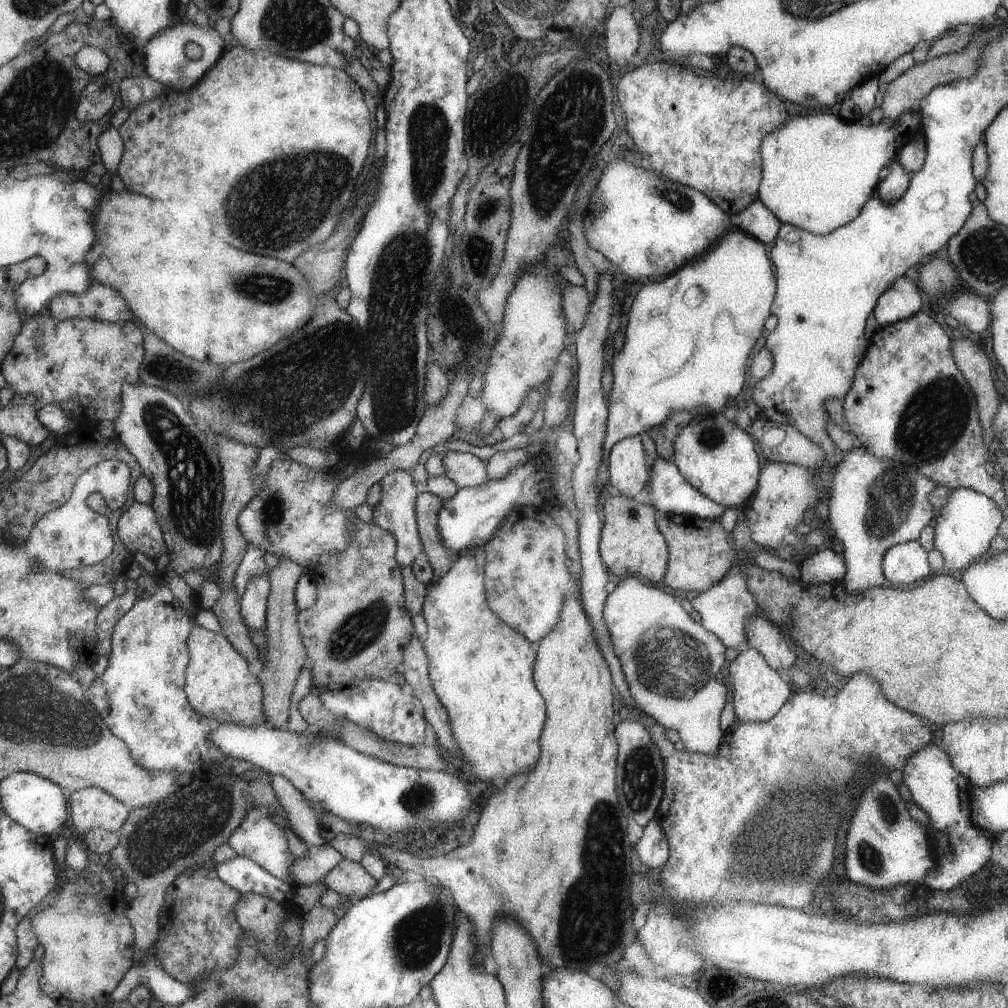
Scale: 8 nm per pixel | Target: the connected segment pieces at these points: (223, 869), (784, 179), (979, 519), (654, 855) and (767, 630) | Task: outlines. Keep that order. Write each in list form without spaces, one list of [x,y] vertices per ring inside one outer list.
[[[236,856],[222,863],[215,863],[218,877],[233,890],[240,893],[255,893],[280,905],[294,896],[289,883],[267,874],[255,861]]]
[[[913,110],[902,112],[894,121],[861,126],[857,122],[843,122],[833,114],[817,112],[793,116],[762,142],[762,184],[758,186],[758,198],[778,218],[795,228],[814,235],[824,235],[853,221],[877,186],[877,174],[883,166],[889,166],[906,142],[916,135],[921,116]]]
[[[969,487],[951,489],[946,503],[939,508],[933,526],[934,548],[939,550],[944,558],[942,568],[948,570],[949,574],[959,576],[961,568],[970,565],[987,550],[991,538],[997,534],[1001,520],[1003,520],[1002,511],[994,499]]]
[[[657,820],[645,825],[642,830],[642,836],[635,845],[639,860],[643,862],[645,869],[660,868],[667,860],[667,840],[663,836],[663,830],[659,828]]]
[[[763,614],[748,616],[743,626],[745,647],[759,651],[773,670],[785,670],[794,664],[795,654],[789,650],[777,626]]]

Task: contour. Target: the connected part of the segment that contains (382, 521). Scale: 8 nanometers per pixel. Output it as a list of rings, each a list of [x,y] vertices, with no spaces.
[[[395,469],[386,472],[380,480],[381,496],[379,503],[372,507],[373,520],[375,524],[380,526],[383,530],[390,532],[394,535],[395,542],[397,543],[395,547],[395,558],[399,562],[399,566],[408,566],[410,568],[411,561],[417,556],[417,554],[422,550],[422,544],[418,535],[418,528],[416,525],[415,516],[415,499],[418,490],[421,488],[413,482],[411,474],[403,469]]]

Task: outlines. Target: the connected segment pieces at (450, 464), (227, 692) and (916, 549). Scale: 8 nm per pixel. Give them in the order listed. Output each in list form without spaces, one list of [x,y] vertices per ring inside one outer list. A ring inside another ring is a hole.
[[[447,451],[442,456],[443,475],[458,485],[481,484],[487,480],[485,462],[471,453]]]
[[[195,626],[190,630],[187,646],[192,657],[186,668],[186,695],[195,712],[219,723],[245,727],[261,718],[262,684],[247,670],[247,662],[233,650],[225,635]]]
[[[917,540],[899,543],[887,549],[881,567],[891,586],[925,580],[925,576],[931,574],[927,552]]]

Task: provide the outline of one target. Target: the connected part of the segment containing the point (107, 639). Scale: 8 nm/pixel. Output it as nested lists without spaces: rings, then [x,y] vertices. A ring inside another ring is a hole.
[[[125,578],[127,592],[124,595],[116,596],[109,601],[97,617],[97,634],[98,634],[98,653],[100,656],[109,658],[112,647],[112,638],[114,635],[115,625],[129,612],[138,599],[135,597],[136,584],[133,580]]]

